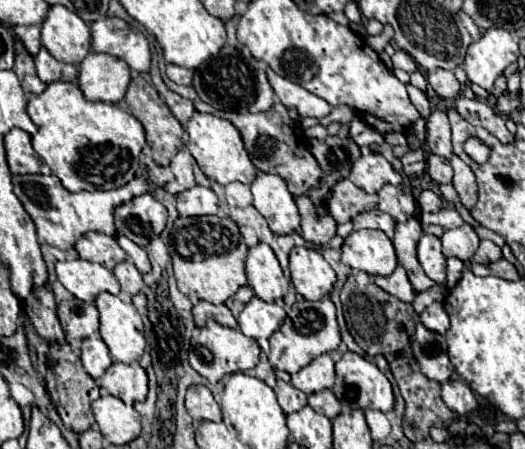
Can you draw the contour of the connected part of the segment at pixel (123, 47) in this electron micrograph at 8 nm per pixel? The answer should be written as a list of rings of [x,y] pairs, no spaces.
[[[103,18],[91,24],[93,52],[105,52],[125,60],[131,70],[147,72],[151,66],[149,42],[131,24],[121,18]]]

